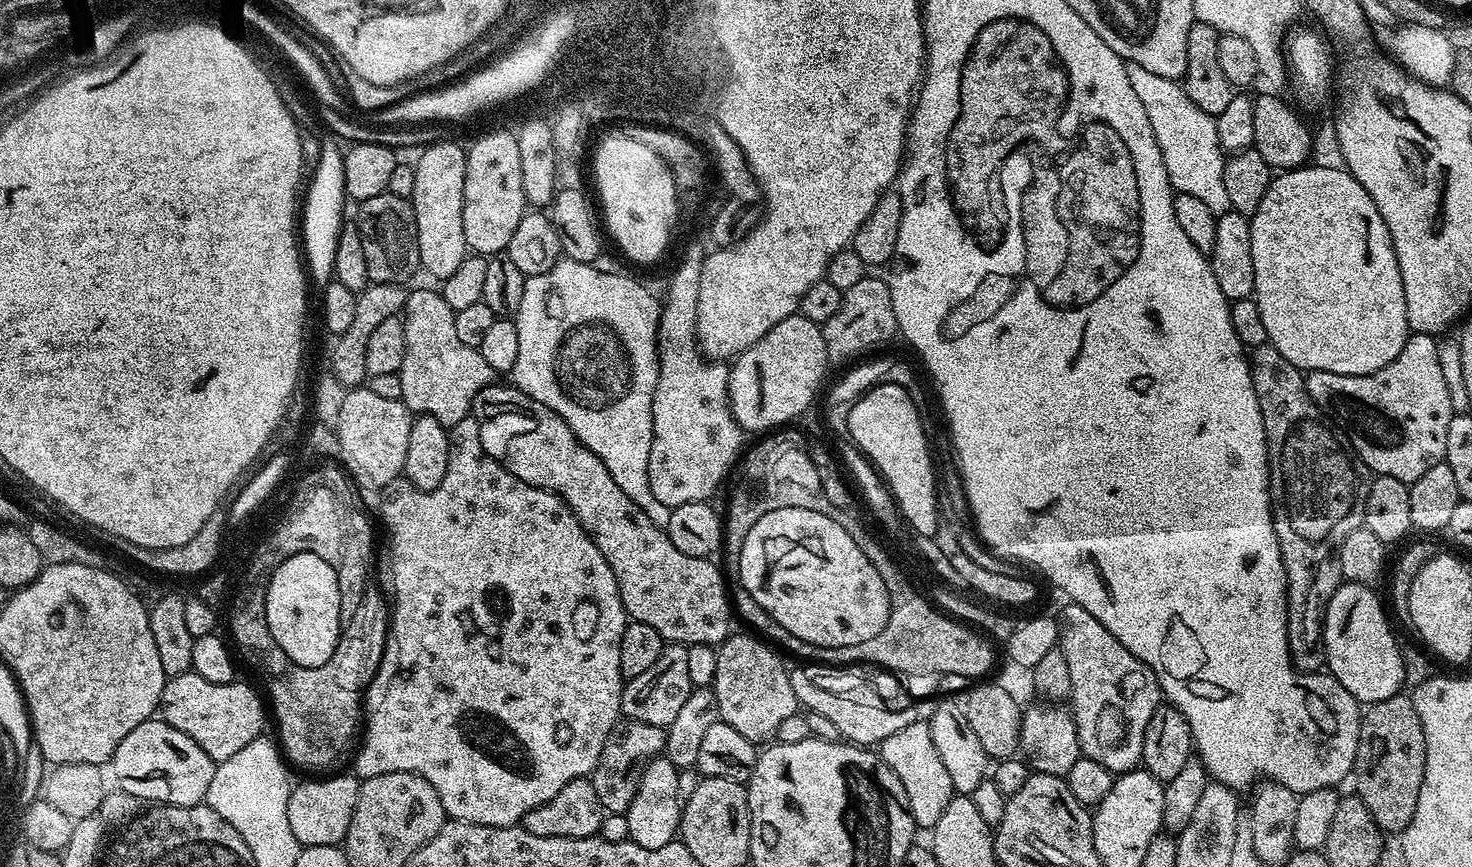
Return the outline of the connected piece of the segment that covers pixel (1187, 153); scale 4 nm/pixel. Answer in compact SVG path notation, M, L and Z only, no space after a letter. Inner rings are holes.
M1128 64L1128 77L1134 94L1146 109L1146 118L1154 130L1158 150L1162 150L1162 162L1173 189L1182 194L1191 194L1210 206L1214 213L1231 209L1229 195L1223 182L1223 166L1226 153L1218 142L1218 130L1213 116L1198 110L1194 102L1184 93L1183 87L1170 78L1162 78L1137 64Z

